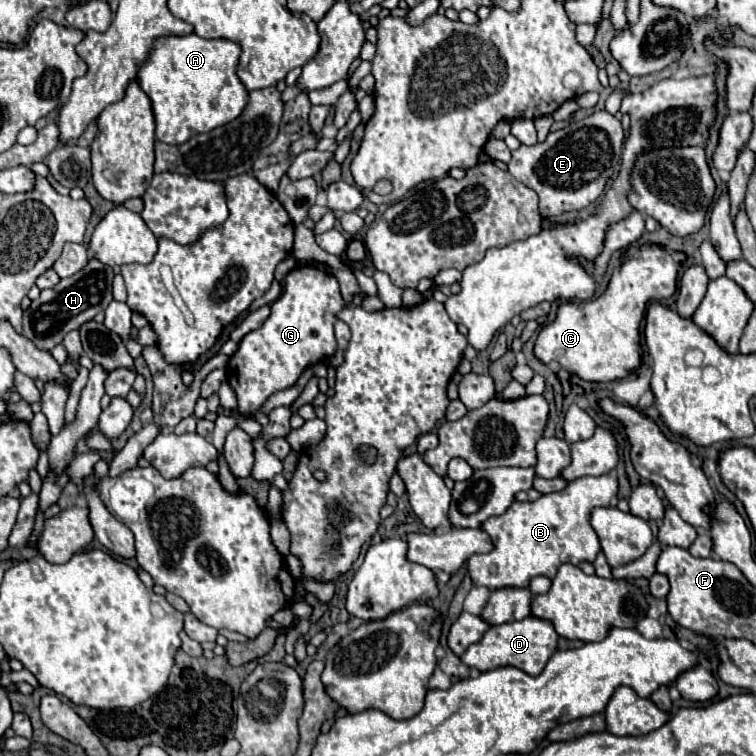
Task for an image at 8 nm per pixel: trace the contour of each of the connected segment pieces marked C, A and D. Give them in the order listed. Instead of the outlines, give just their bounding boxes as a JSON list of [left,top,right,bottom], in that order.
[[535,245,677,381],[137,35,247,145],[461,617,557,675]]

